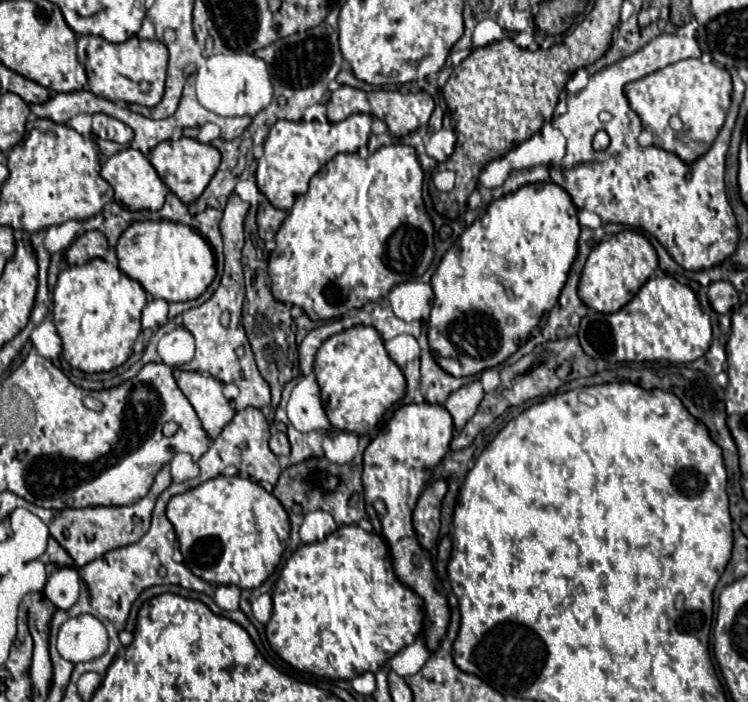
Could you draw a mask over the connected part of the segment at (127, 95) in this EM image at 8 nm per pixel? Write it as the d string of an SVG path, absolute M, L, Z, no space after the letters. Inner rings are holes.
M84 35L78 39L78 61L88 75L88 89L98 97L154 107L164 95L168 49L162 41L130 37L124 43L108 43L96 35Z

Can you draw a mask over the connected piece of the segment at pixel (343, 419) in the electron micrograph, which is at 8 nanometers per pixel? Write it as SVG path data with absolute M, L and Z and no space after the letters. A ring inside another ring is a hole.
M354 325L326 339L316 353L314 375L330 425L356 435L368 433L406 391L406 379L400 367L386 353L380 333L368 325Z

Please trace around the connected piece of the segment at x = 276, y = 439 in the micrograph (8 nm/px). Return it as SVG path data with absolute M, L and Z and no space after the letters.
M274 433L270 437L270 449L274 451L274 455L282 457L282 455L290 455L290 443L288 437L284 433Z

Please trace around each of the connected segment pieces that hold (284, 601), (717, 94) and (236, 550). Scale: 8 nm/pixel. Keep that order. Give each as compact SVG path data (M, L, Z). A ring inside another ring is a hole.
M358 525L338 527L324 541L298 547L274 585L272 601L272 617L266 623L270 647L294 669L328 679L352 679L366 671L376 673L388 657L394 657L402 647L416 641L424 623L424 601L398 581L386 541Z
M662 33L656 37L656 71L626 85L628 103L638 113L642 127L654 135L654 145L678 155L686 163L702 155L716 139L718 131L724 125L732 95L732 81L726 69L714 63L706 65L700 59L688 59L700 58L701 55L696 39ZM672 115L678 115L682 119L682 135L672 131L668 123Z
M214 477L182 495L174 495L166 507L174 525L184 565L200 579L214 585L236 585L256 589L282 559L284 537L290 523L280 501L264 491L256 481L234 477Z

